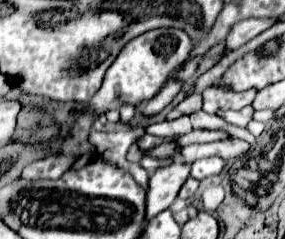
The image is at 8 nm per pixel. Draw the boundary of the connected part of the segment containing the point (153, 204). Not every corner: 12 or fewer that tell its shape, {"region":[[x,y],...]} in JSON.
{"region":[[178,159],[150,175],[148,219],[174,203],[190,177]]}

